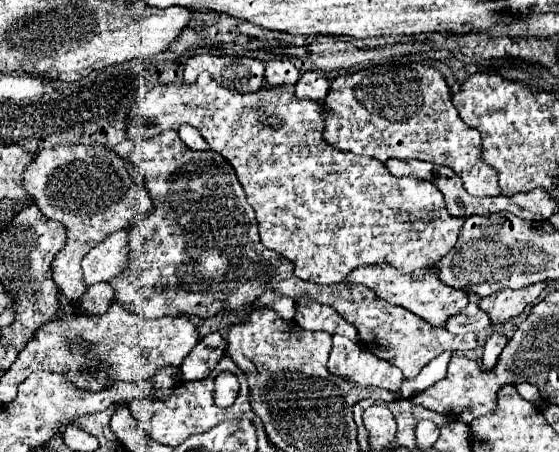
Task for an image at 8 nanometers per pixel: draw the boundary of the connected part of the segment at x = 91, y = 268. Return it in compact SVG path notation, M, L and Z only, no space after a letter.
M127 232L111 234L105 242L97 244L91 252L85 254L85 258L83 258L83 278L85 278L87 286L93 286L97 282L109 282L109 280L113 280L113 278L117 278L125 272L125 268L123 268L123 234L127 234Z

